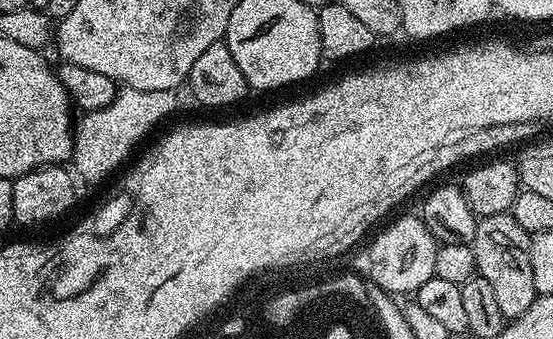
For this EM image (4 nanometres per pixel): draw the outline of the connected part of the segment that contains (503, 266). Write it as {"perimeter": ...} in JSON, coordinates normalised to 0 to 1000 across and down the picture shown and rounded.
{"perimeter":[[[919,622],[868,640],[859,702],[852,711],[863,811],[872,814],[888,844],[915,947],[946,926],[971,873],[967,829],[960,811],[958,693],[958,684],[946,678],[946,667],[939,667],[939,655],[931,655],[926,622]]]}

